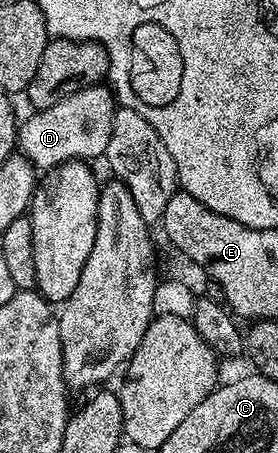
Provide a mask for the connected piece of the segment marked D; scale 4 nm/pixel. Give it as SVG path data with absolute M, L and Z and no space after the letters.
M100 84L95 87L85 87L83 90L76 91L75 94L68 95L67 98L63 98L62 102L57 102L55 106L42 108L32 113L33 116L26 121L23 120L18 125L16 143L18 151L39 170L51 169L65 161L100 159L104 157L107 144L111 140L116 109L116 97L108 85Z

